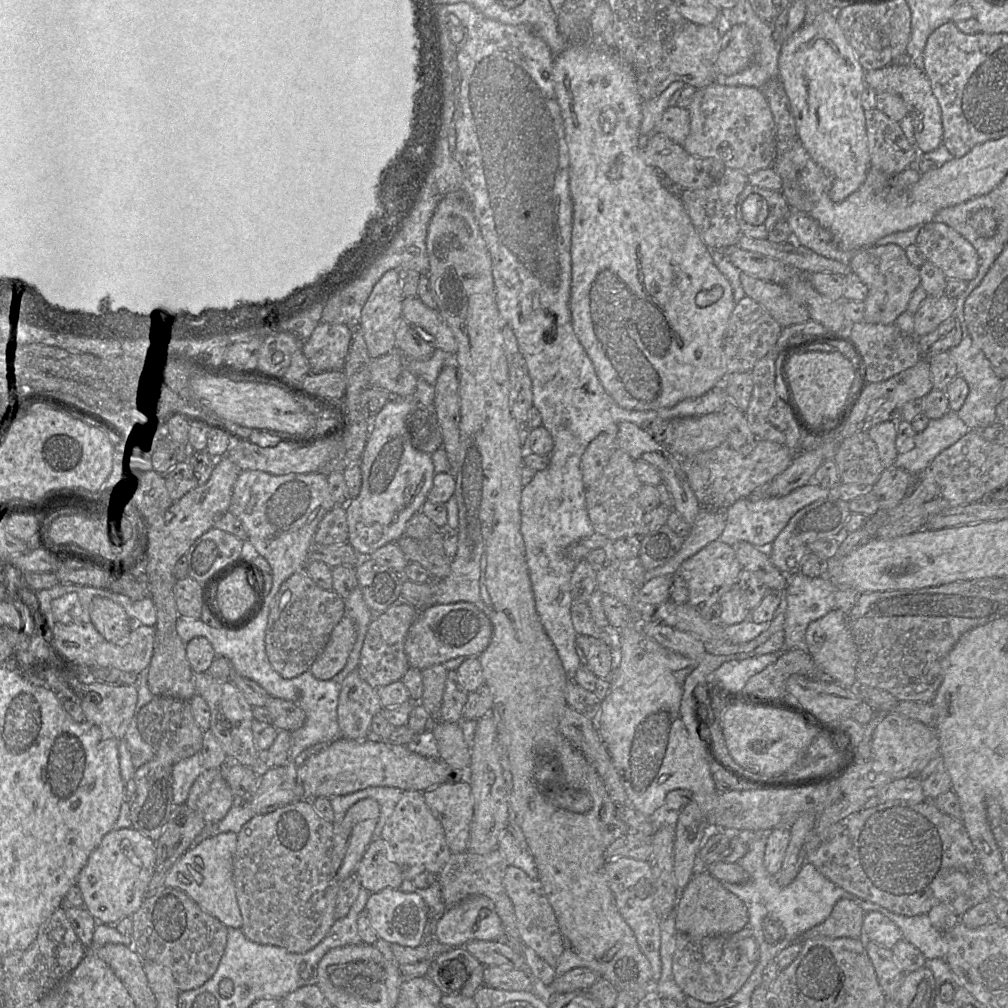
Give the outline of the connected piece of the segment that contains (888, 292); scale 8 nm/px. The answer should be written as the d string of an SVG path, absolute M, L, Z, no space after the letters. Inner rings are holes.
M896 244L870 246L857 251L849 266L850 271L868 288L863 322L895 324L897 318L907 310L912 294L920 286L920 272L909 262L905 250Z

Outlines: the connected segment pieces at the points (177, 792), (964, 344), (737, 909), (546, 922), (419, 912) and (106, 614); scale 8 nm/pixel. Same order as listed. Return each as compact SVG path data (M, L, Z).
M200 752L182 759L173 766L172 788L173 803L175 806L186 802L192 785L203 770L202 755Z
M965 292L955 300L954 316L961 326L962 340L958 346L951 348L948 353L955 361L957 375L963 378L969 386L969 394L957 414L970 430L983 430L997 421L996 393L1002 383L1002 379L995 374L990 361L984 352L974 344L968 331L964 318L964 305L970 294Z
M697 869L676 905L675 927L678 933L694 937L730 935L742 930L748 923L749 914L745 903L706 869Z
M509 865L503 877L503 887L510 898L522 943L555 968L563 953L563 939L558 922L539 879L531 879L522 869Z
M385 888L379 892L370 893L365 908L376 935L389 944L417 947L427 938L432 937L432 922L427 916L427 906L416 893L405 893L399 888Z
M96 596L90 604L90 618L98 632L109 642L118 645L128 642L133 622L120 604Z

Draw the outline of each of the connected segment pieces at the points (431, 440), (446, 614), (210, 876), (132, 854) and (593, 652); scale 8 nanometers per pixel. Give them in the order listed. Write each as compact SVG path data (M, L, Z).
M417 406L408 416L406 425L416 450L432 454L443 446L442 430L434 406Z
M469 602L436 604L419 611L405 640L410 668L423 670L456 657L478 657L489 645L492 626L488 617Z
M225 832L192 846L170 868L164 886L182 890L204 912L218 919L226 927L241 929L243 918L234 884L234 854L237 849L237 839L236 833Z
M130 828L112 830L107 833L99 846L90 854L86 865L77 879L84 906L98 923L117 924L124 917L131 917L146 898L146 890L156 865L156 842L139 831Z
M577 635L575 649L581 665L597 678L610 678L614 671L614 657L612 649L605 642L592 636Z

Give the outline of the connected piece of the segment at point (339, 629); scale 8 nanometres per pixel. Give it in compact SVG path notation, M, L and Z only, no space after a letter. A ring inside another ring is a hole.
M344 616L334 627L325 648L309 671L319 680L331 680L346 665L356 638L357 632L353 621Z

